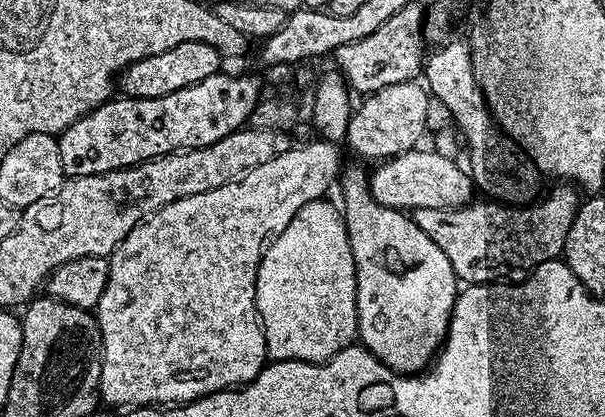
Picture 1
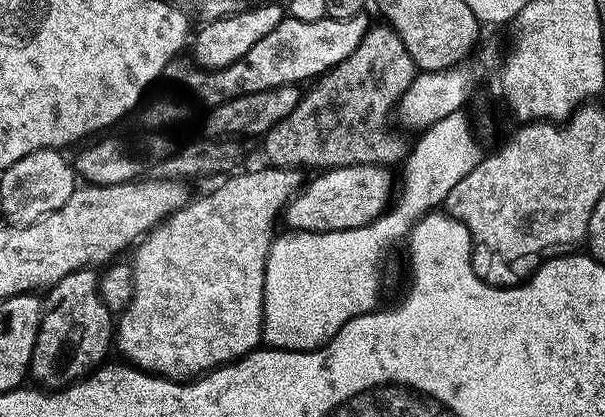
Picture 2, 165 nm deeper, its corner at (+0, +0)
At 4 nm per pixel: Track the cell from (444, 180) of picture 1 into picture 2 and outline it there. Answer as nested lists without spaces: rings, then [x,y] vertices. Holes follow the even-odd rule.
[[[355,164],[354,166],[346,166],[345,168],[330,168],[324,171],[321,171],[319,174],[313,175],[316,176],[312,181],[305,183],[301,187],[300,191],[292,197],[292,201],[288,203],[288,207],[284,209],[282,213],[283,223],[288,223],[287,227],[294,232],[333,232],[334,230],[354,230],[358,226],[366,226],[370,222],[374,222],[379,216],[384,215],[388,211],[390,205],[394,200],[394,184],[392,188],[392,176],[387,167],[378,165],[378,164]]]

